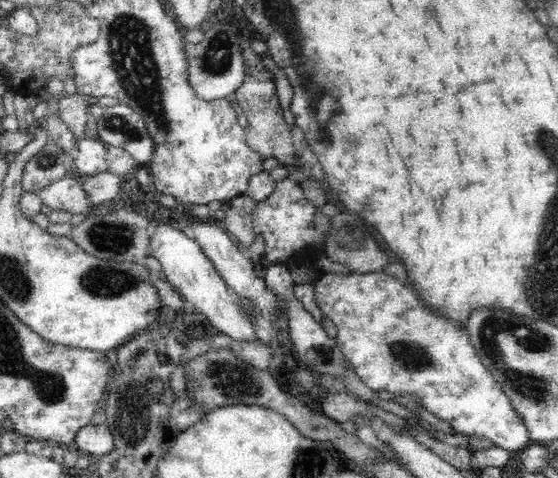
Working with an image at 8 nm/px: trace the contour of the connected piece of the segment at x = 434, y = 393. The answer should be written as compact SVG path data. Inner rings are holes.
M376 271L372 273L332 273L317 272L317 277L310 282L314 285L314 301L322 310L322 314L326 315L330 321L338 328L338 336L335 338L338 347L343 352L346 360L354 366L355 372L359 375L361 381L370 387L373 391L386 390L396 395L404 395L413 393L420 396L421 404L426 411L430 411L432 415L436 415L438 419L446 421L454 431L455 435L462 435L467 438L484 438L489 439L496 447L501 447L513 453L514 455L526 446L534 443L530 438L530 432L526 430L524 419L514 411L513 404L506 397L505 391L498 385L494 376L488 372L488 369L482 364L470 338L467 329L462 327L463 323L450 323L450 319L438 319L438 315L430 315L430 311L426 311L426 307L422 307L422 303L418 303L418 295L411 291L405 284L402 284L397 278L386 274L384 271Z

